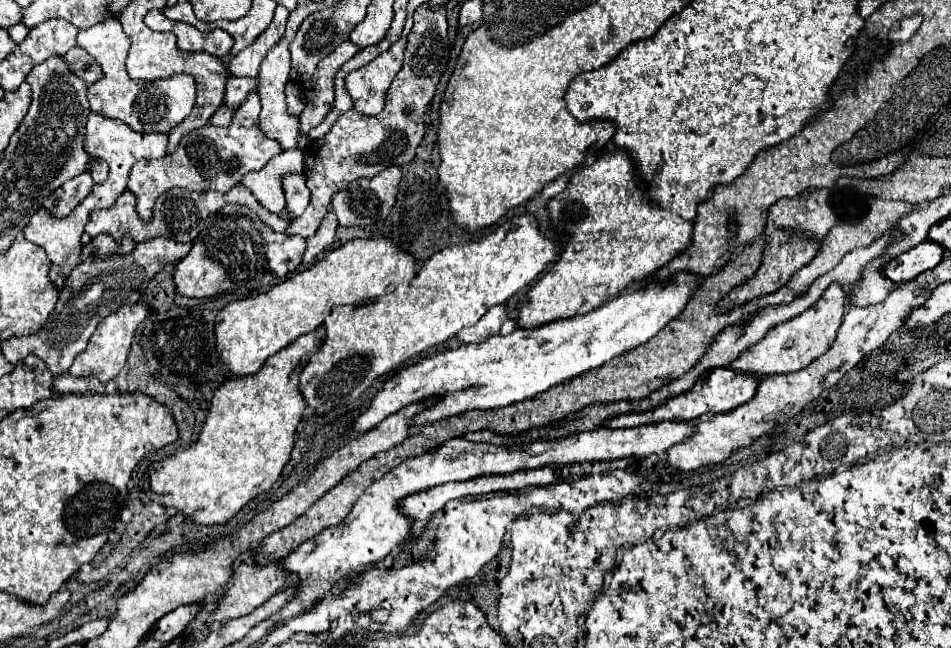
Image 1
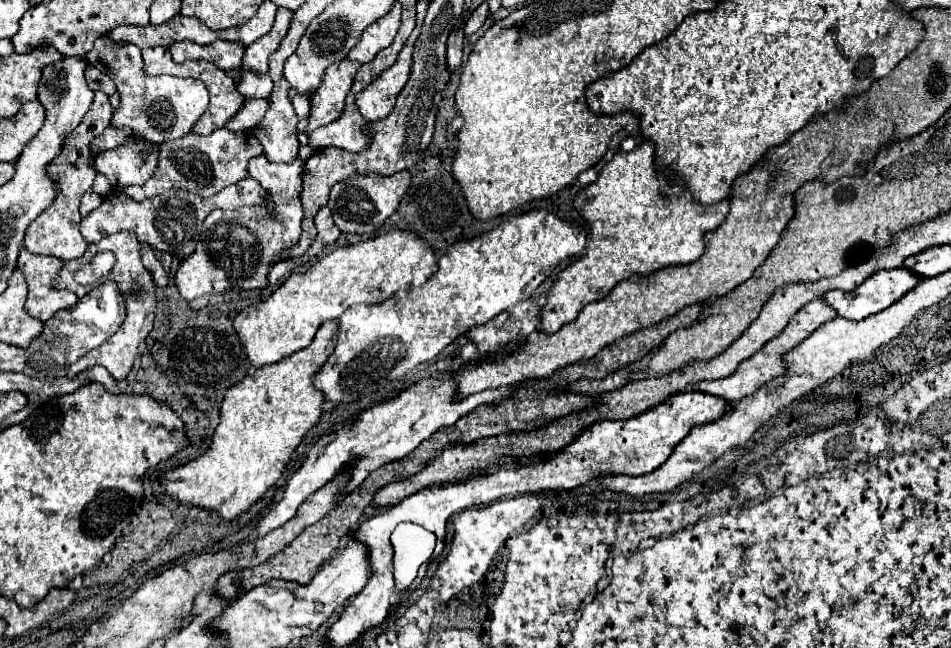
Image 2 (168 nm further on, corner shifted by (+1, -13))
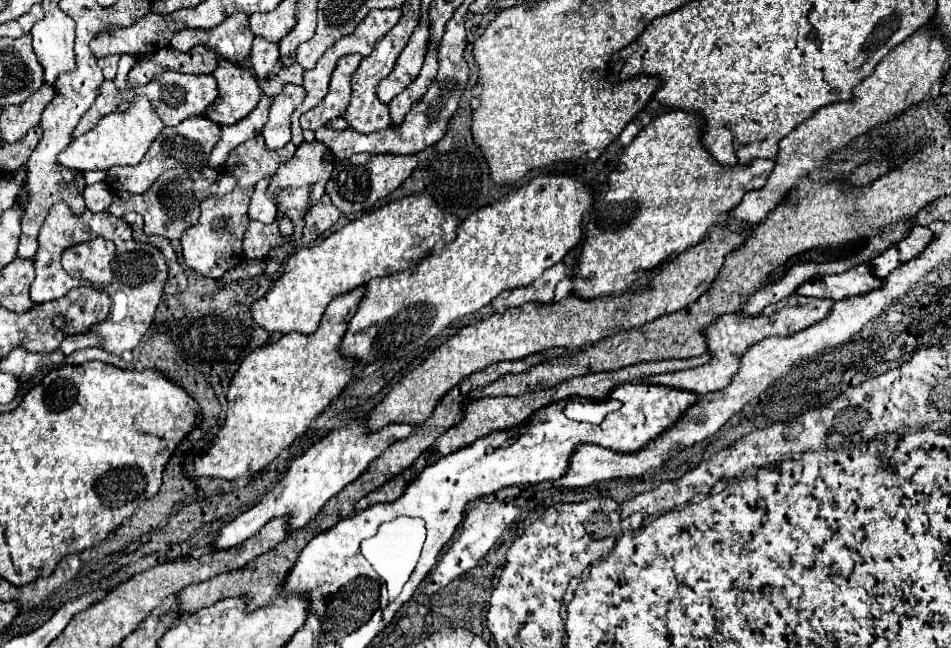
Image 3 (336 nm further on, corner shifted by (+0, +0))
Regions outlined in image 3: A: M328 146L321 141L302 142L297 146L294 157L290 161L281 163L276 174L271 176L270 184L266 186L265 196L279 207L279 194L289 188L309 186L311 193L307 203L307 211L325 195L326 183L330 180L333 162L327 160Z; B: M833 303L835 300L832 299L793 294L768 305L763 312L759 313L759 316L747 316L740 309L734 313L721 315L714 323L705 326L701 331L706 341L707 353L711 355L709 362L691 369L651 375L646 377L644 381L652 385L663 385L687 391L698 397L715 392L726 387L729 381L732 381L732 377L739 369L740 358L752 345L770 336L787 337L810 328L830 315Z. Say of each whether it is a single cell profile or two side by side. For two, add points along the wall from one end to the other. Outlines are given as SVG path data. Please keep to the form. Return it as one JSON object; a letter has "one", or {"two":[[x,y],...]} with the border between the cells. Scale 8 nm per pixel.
{"A":"one","B":"one"}

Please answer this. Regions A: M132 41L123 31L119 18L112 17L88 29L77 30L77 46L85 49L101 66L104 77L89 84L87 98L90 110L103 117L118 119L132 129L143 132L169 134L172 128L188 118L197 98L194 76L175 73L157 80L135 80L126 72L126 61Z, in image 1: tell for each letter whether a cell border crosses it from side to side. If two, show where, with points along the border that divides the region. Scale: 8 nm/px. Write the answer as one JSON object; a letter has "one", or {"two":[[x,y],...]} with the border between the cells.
{"A":"one"}

